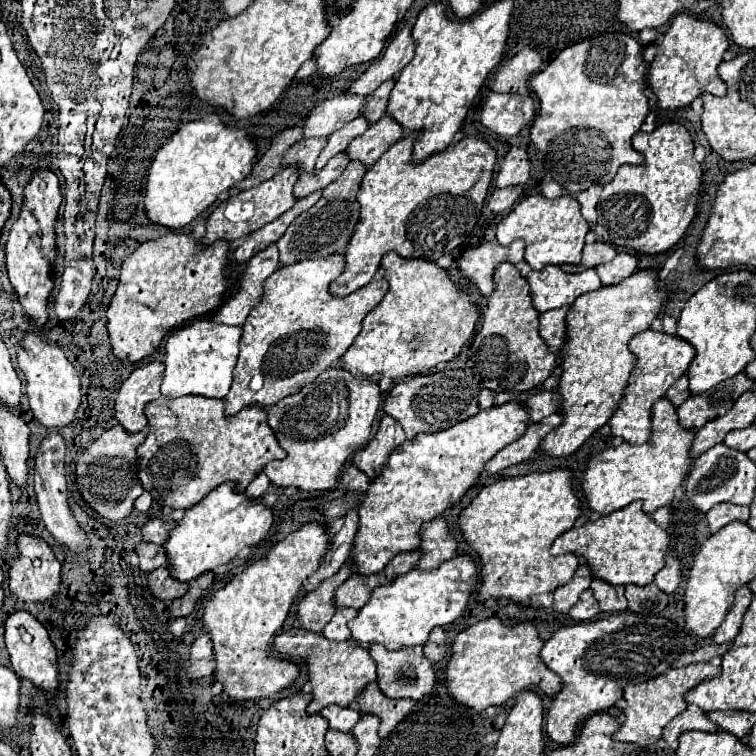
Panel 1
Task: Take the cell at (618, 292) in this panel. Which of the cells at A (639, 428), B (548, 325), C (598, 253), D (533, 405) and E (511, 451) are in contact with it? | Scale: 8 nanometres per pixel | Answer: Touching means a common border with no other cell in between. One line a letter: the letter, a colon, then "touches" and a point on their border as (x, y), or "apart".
A: touches (629, 373)
B: touches (565, 330)
C: apart
D: touches (559, 398)
E: touches (550, 432)

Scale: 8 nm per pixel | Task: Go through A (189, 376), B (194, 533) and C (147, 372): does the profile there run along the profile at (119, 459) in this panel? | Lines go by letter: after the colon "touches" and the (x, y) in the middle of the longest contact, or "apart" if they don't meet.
A: apart
B: apart
C: touches (129, 432)

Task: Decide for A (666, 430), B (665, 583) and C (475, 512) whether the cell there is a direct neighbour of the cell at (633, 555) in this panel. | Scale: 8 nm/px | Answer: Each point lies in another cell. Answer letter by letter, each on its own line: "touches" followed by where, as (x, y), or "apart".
A: touches (628, 504)
B: touches (660, 568)
C: touches (563, 553)

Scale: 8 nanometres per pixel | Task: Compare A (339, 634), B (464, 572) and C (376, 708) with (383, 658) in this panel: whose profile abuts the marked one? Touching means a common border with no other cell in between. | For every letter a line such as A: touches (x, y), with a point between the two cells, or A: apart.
A: apart
B: touches (393, 650)
C: touches (389, 697)

